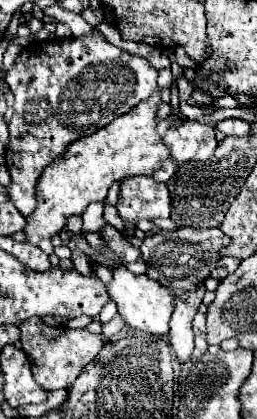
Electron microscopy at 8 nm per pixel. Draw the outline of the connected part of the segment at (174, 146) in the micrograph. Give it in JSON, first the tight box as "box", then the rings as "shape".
{"box":[163,121,215,165],"shape":[[[183,121],[163,137],[171,157],[183,165],[187,161],[207,161],[215,151],[215,127],[197,121]]]}

